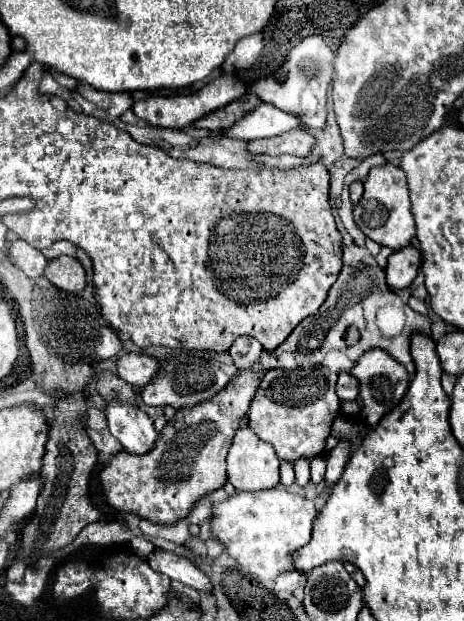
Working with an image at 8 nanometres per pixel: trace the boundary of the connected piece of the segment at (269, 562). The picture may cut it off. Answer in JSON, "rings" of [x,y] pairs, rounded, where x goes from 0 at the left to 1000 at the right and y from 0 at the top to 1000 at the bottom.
{"rings":[[[575,787],[563,794],[511,791],[502,800],[459,810],[455,858],[489,890],[524,910],[528,923],[582,950],[597,926],[619,919],[627,894],[668,871],[679,829],[683,823],[675,807],[614,787]]]}

